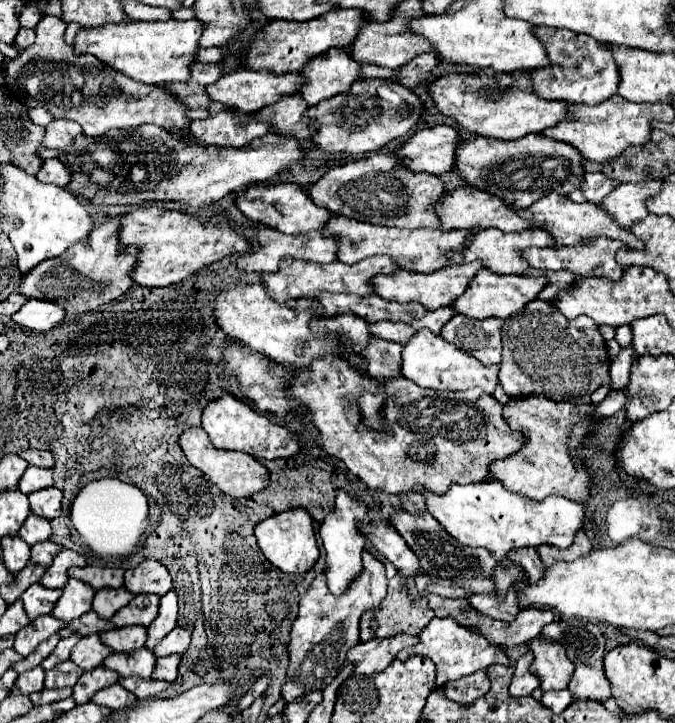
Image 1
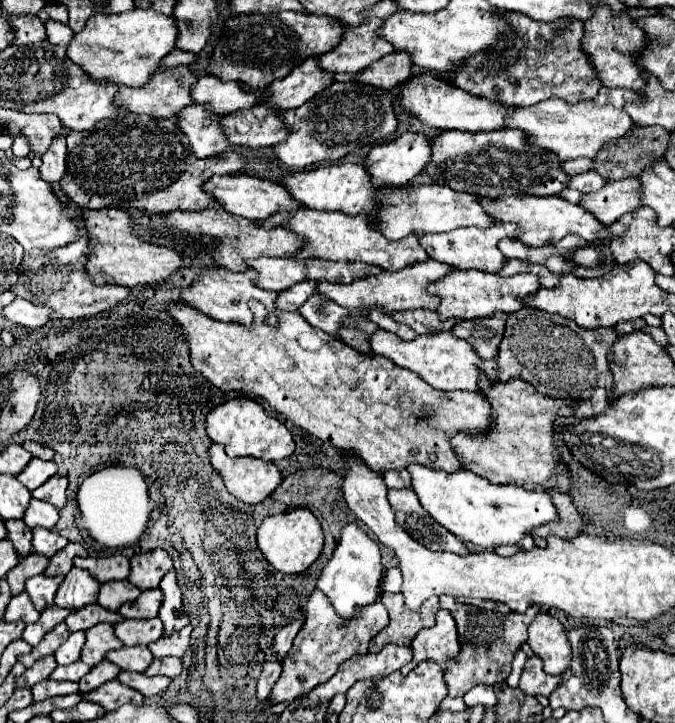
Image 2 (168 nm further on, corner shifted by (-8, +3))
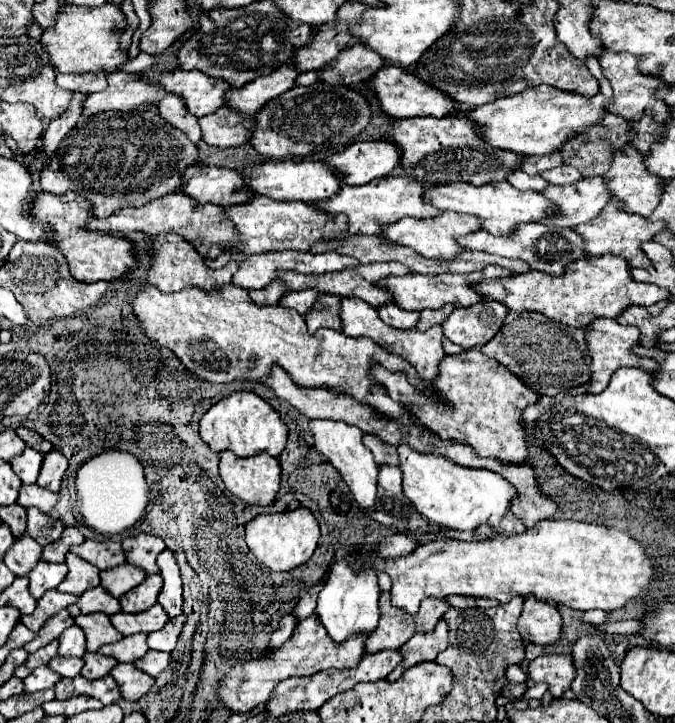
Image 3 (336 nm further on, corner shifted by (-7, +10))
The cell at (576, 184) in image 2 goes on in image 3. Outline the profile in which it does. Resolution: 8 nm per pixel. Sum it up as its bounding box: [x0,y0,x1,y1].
[542,165,582,185]

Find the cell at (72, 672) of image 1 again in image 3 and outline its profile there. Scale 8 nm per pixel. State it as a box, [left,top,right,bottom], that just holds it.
[48,655,84,677]

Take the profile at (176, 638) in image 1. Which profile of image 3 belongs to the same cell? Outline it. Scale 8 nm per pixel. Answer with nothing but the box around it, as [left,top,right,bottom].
[148,615,186,651]

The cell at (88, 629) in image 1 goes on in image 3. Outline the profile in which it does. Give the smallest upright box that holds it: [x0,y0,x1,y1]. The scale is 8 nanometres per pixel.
[68,587,120,617]

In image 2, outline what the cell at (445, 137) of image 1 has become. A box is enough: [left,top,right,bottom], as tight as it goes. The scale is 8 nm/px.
[363,134,429,188]

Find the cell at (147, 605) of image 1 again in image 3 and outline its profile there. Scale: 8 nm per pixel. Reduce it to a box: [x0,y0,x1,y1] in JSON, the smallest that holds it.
[120,573,162,613]

